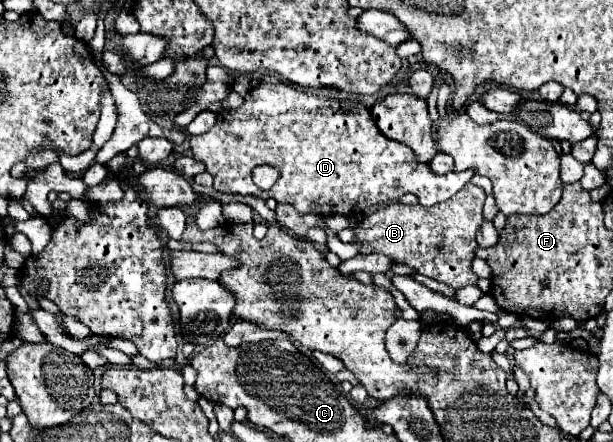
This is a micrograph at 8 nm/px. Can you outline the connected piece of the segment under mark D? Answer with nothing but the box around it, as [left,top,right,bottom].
[190,74,476,218]

